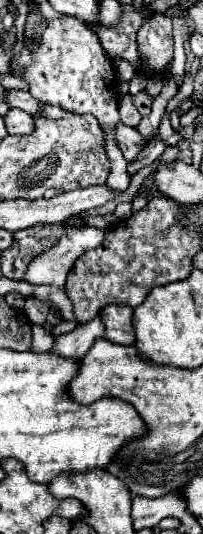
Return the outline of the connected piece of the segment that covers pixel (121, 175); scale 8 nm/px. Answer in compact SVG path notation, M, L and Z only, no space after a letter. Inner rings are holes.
M77 18L49 20L49 26L41 34L41 46L33 54L31 66L25 70L23 80L29 84L29 94L41 104L55 104L73 114L93 114L99 120L105 140L105 152L111 164L107 178L109 188L127 190L131 176L127 172L127 160L115 140L115 128L119 122L119 92L117 76L111 58L103 52L103 46L95 32Z

